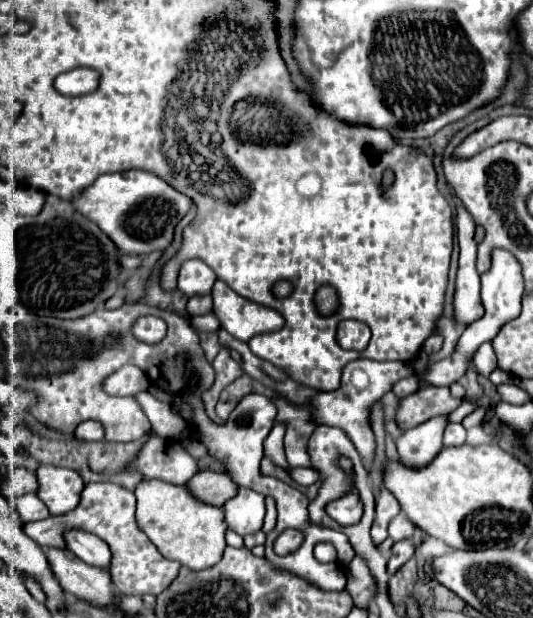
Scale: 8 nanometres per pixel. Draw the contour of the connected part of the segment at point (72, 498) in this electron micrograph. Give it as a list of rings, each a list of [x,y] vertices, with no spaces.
[[[41,465],[37,469],[37,497],[47,505],[51,515],[61,515],[77,507],[83,481],[71,469]]]

